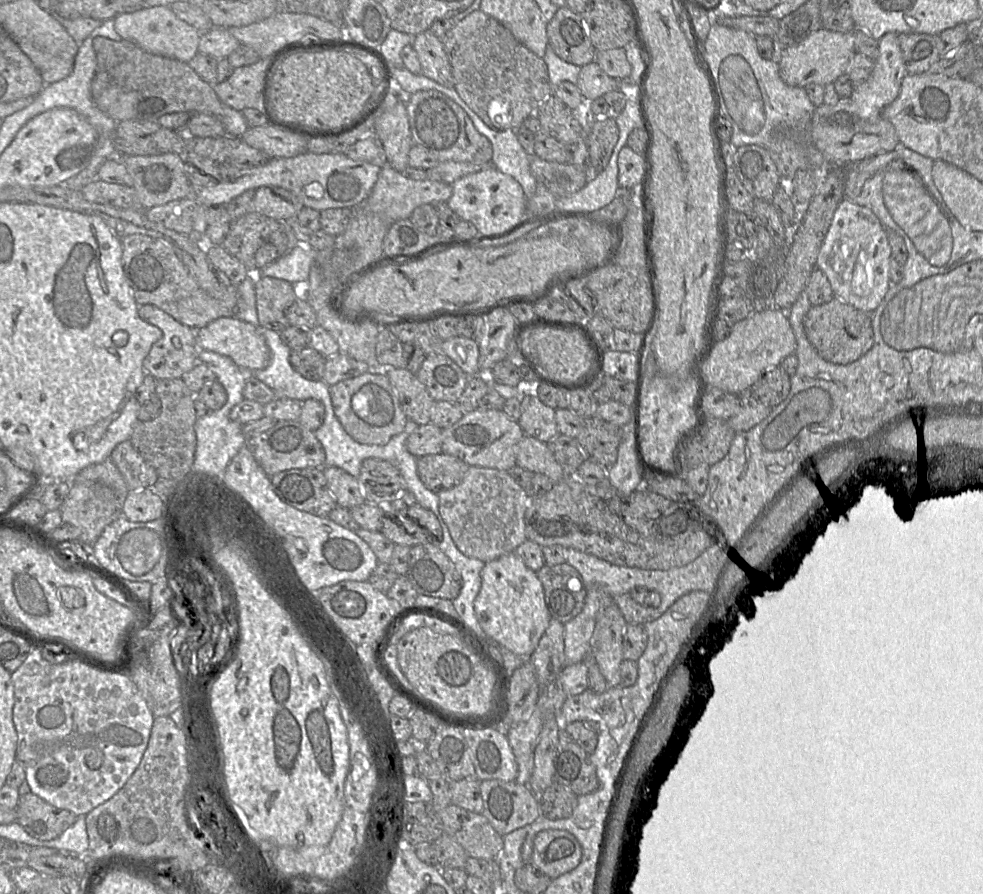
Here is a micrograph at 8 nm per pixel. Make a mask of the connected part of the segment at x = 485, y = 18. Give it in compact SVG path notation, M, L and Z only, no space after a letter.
M480 9L447 31L442 43L451 65L455 90L491 128L516 130L553 93L543 58L530 51L505 26Z

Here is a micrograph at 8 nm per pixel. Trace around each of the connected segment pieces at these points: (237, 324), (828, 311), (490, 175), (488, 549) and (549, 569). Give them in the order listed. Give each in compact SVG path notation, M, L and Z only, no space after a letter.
M221 317L196 330L195 342L199 350L208 350L229 357L237 366L252 371L266 368L271 360L271 352L263 335L263 329L237 317Z
M835 297L824 304L812 305L803 319L808 341L826 360L848 364L864 355L873 344L871 313L863 312Z
M495 167L470 173L454 181L447 203L460 219L472 222L479 233L502 232L522 220L527 213L527 200L521 185Z
M471 466L459 485L440 492L438 496L439 511L451 538L467 557L486 563L514 552L527 540L525 512L529 493L508 471Z
M567 562L545 564L537 572L551 618L567 623L584 605L586 587L580 573Z

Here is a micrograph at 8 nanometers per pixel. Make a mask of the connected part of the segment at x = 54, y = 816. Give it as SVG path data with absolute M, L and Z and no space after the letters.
M32 792L20 795L15 810L16 821L28 834L39 840L57 838L77 818L72 811L57 808Z

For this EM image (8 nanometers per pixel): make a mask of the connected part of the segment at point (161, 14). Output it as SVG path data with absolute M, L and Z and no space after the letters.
M154 6L133 13L118 14L113 18L115 31L123 40L133 42L143 50L163 57L188 63L199 53L201 33L179 19L170 7Z

